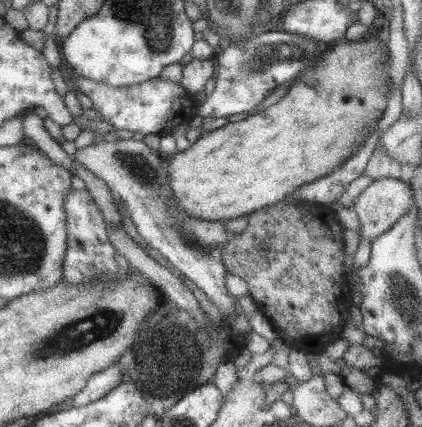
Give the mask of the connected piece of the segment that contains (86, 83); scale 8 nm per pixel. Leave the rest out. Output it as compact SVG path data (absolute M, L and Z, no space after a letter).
M71 67L71 71L73 75L66 81L72 87L72 91L85 94L91 100L91 108L102 115L101 120L105 120L116 130L127 129L132 133L142 133L145 136L147 133L158 133L162 129L173 127L178 123L188 123L197 113L198 104L179 83L171 83L167 79L153 77L143 83L113 89L105 83L91 81L91 79L77 75L73 67Z

